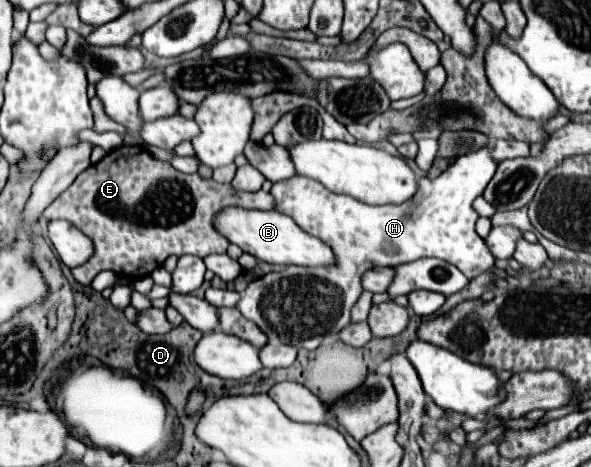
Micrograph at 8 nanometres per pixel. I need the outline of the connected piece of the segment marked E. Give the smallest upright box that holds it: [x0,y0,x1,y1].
[43,147,275,285]

